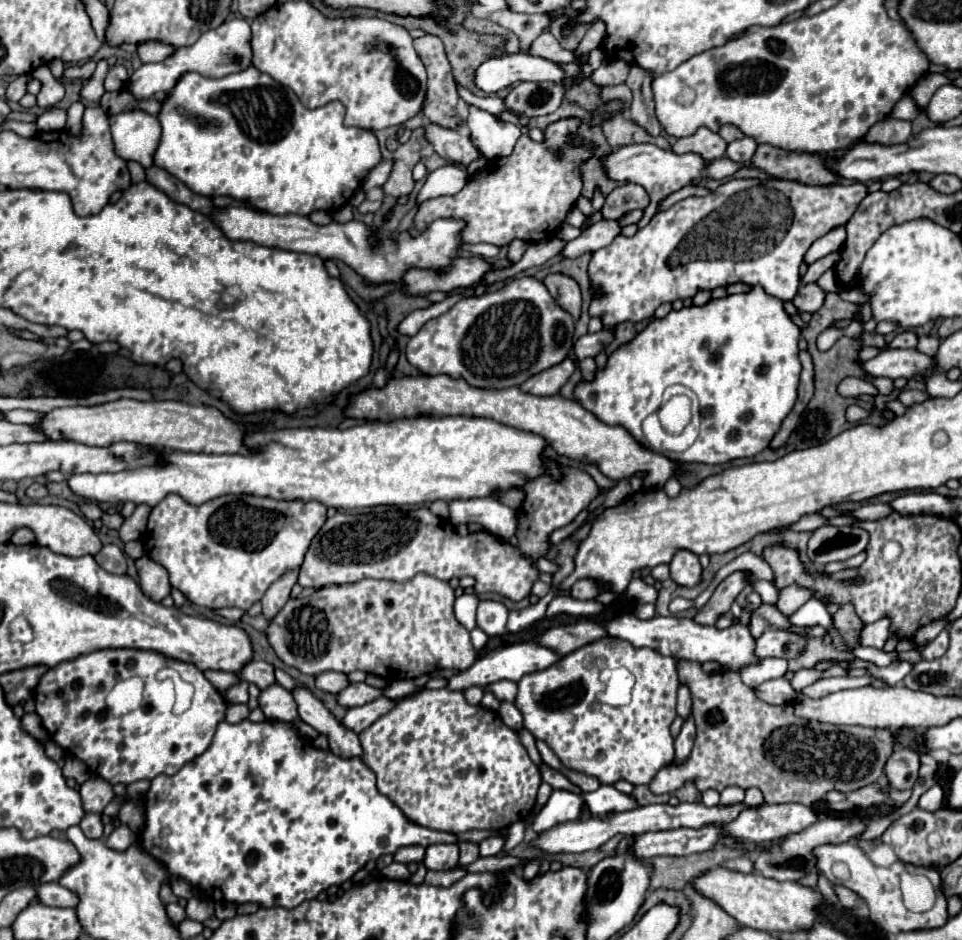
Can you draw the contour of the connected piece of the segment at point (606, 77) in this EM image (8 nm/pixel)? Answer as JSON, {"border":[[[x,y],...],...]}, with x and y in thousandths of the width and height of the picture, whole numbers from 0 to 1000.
{"border":[[[635,64],[627,66],[616,79],[614,85],[621,91],[635,91],[635,89],[648,89],[654,79],[654,68],[650,64]]]}

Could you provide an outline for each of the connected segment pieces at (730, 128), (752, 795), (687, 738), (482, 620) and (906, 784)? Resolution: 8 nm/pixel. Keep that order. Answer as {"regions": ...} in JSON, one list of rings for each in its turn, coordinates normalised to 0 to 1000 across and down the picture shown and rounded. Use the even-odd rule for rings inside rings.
{"regions":[[[[752,132],[752,134],[747,136],[747,145],[749,145],[754,151],[762,151],[762,149],[772,147],[772,140],[770,140],[766,134],[762,134],[762,132]]],[[[780,838],[774,841],[774,849],[772,853],[779,859],[787,859],[794,854],[794,849],[789,839]]],[[[718,764],[718,766],[712,766],[708,781],[702,785],[702,809],[700,809],[700,813],[708,813],[716,806],[718,796],[720,796],[720,787],[722,787],[722,770]]],[[[502,638],[496,647],[496,666],[506,677],[519,677],[525,672],[527,664],[527,647],[515,638]]],[[[930,796],[920,811],[924,834],[932,840],[949,838],[955,823],[955,802],[947,796]]]]}

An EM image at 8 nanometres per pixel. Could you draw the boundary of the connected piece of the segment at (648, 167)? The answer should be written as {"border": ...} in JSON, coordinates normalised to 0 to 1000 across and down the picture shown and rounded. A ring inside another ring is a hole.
{"border":[[[656,153],[656,155],[648,155],[641,157],[637,164],[627,168],[629,172],[629,183],[633,185],[633,189],[643,191],[643,194],[660,194],[664,198],[668,198],[675,204],[676,216],[669,223],[668,232],[662,237],[663,243],[670,241],[682,228],[683,217],[695,209],[698,204],[708,202],[710,198],[716,196],[725,196],[727,191],[752,191],[762,187],[766,181],[770,181],[774,174],[762,172],[756,166],[733,172],[727,164],[702,164],[698,160],[687,160],[681,153]]]}

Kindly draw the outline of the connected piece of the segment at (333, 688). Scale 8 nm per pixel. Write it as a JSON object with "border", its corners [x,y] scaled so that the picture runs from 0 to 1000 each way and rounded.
{"border":[[[336,715],[332,719],[327,719],[327,730],[336,736],[344,736],[350,738],[352,734],[357,734],[361,730],[361,719],[354,715]]]}

